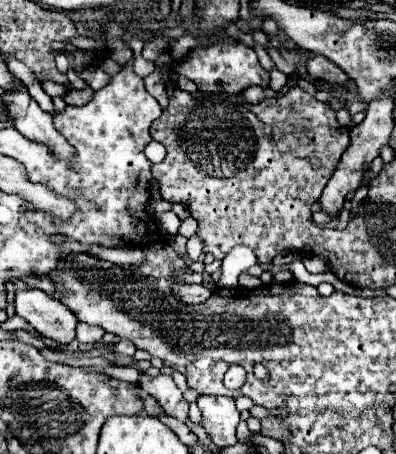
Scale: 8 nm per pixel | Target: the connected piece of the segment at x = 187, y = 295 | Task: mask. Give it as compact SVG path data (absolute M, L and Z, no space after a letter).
M175 284L175 296L179 296L185 304L201 304L213 294L213 290L215 288L207 288L203 284Z

